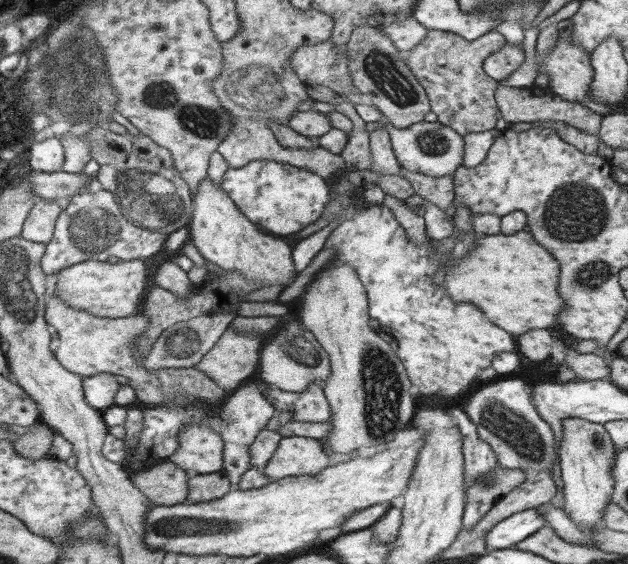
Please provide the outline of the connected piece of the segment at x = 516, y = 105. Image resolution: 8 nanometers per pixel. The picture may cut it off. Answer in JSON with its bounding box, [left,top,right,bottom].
[494,85,612,158]

